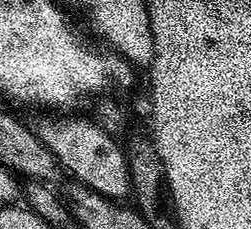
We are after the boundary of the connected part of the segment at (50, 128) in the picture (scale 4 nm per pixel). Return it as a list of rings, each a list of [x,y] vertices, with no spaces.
[[[70,116],[48,121],[38,130],[41,140],[53,154],[55,161],[74,176],[79,183],[98,191],[109,199],[120,200],[130,192],[130,171],[126,155],[119,141],[89,117]]]

